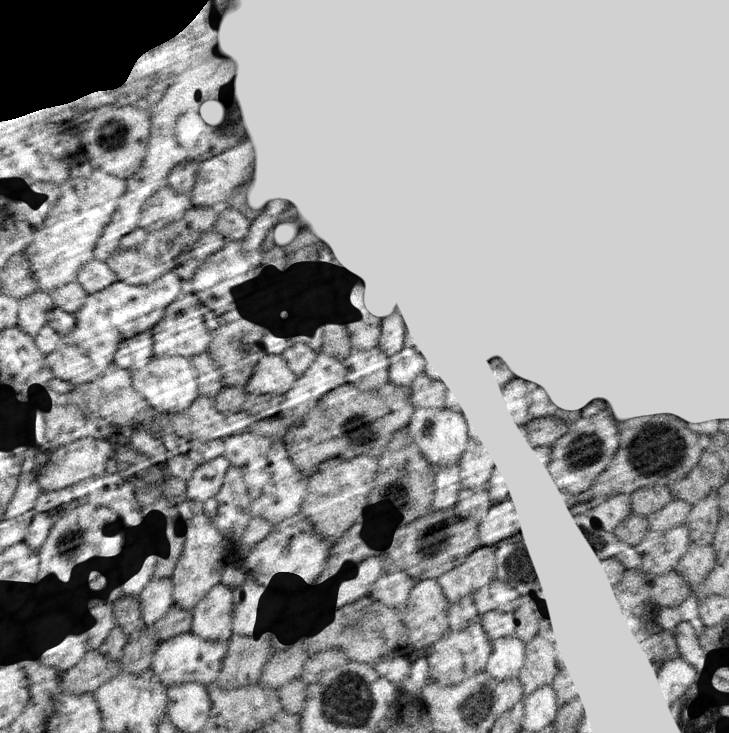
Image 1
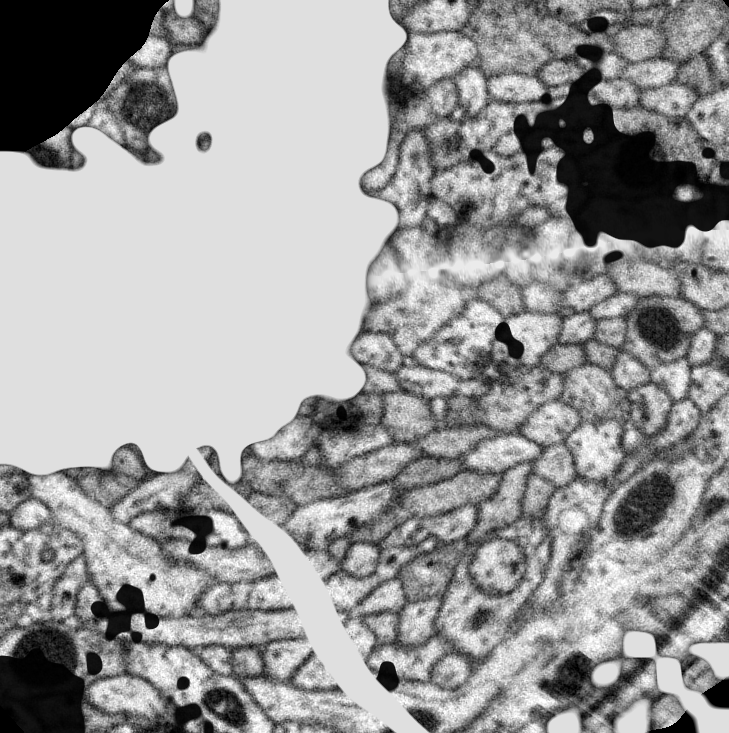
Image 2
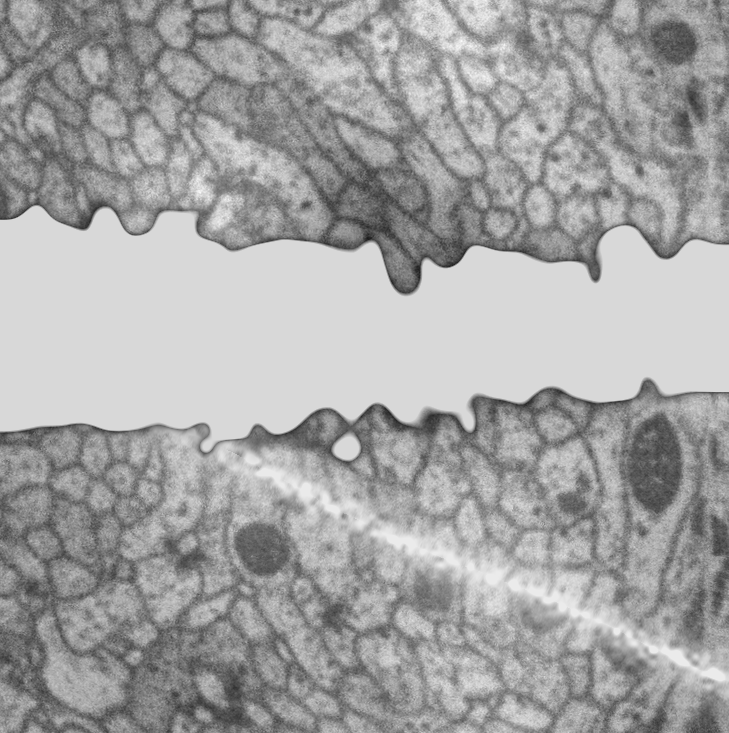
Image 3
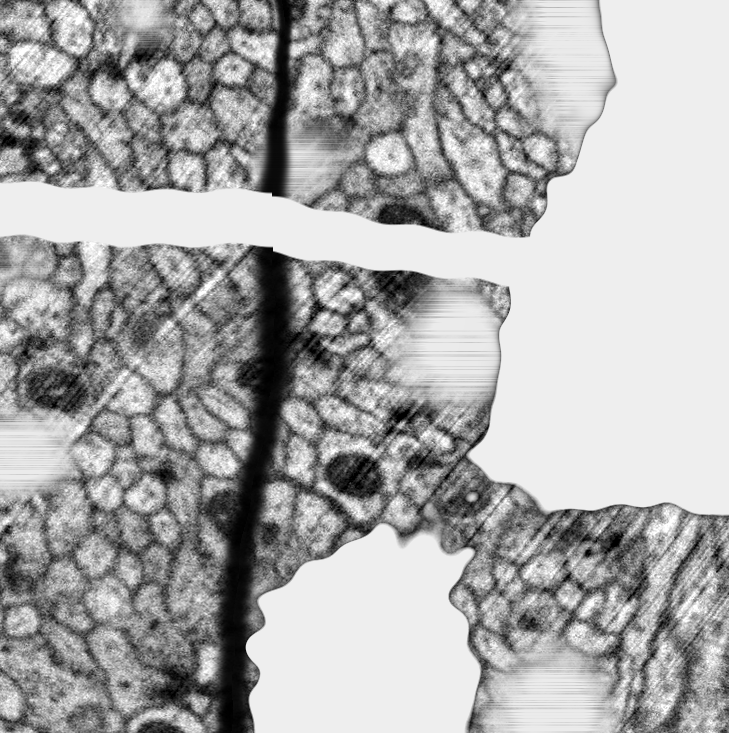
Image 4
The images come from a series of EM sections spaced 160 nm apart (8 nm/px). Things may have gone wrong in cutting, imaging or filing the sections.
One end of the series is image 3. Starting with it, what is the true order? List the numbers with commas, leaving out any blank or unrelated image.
3, 2, 4, 1

